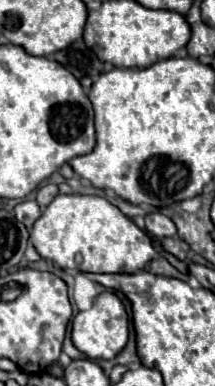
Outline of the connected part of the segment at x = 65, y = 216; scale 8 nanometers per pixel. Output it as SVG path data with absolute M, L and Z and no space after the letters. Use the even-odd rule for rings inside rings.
M59 194L45 208L31 230L31 244L47 262L95 274L137 274L153 260L157 250L151 238L135 226L117 206L101 196Z

